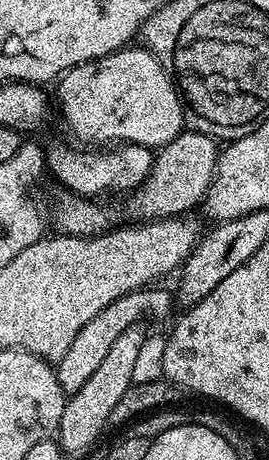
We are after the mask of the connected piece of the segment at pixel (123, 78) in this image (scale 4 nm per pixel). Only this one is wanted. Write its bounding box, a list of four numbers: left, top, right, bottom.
[58,47,184,151]

